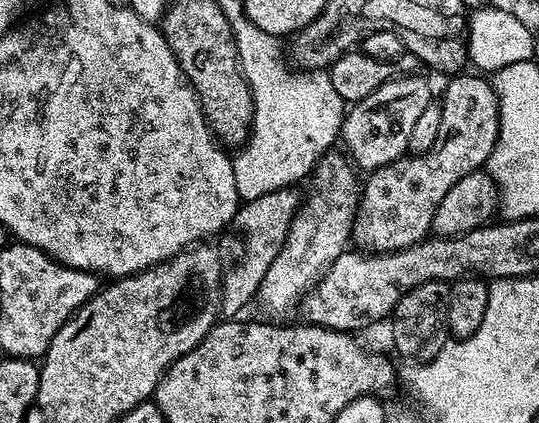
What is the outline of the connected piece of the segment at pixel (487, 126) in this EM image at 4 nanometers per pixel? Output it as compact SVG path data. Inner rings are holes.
M457 75L445 89L445 98L439 101L441 106L441 122L439 123L439 139L423 155L406 155L399 160L385 165L382 169L372 170L369 177L364 178L363 188L359 193L357 215L353 222L352 240L358 241L358 246L367 247L370 254L397 253L430 236L435 219L435 209L443 203L443 197L463 175L478 172L488 162L491 151L497 142L501 130L501 108L497 106L497 96L492 84L484 76L465 77Z

